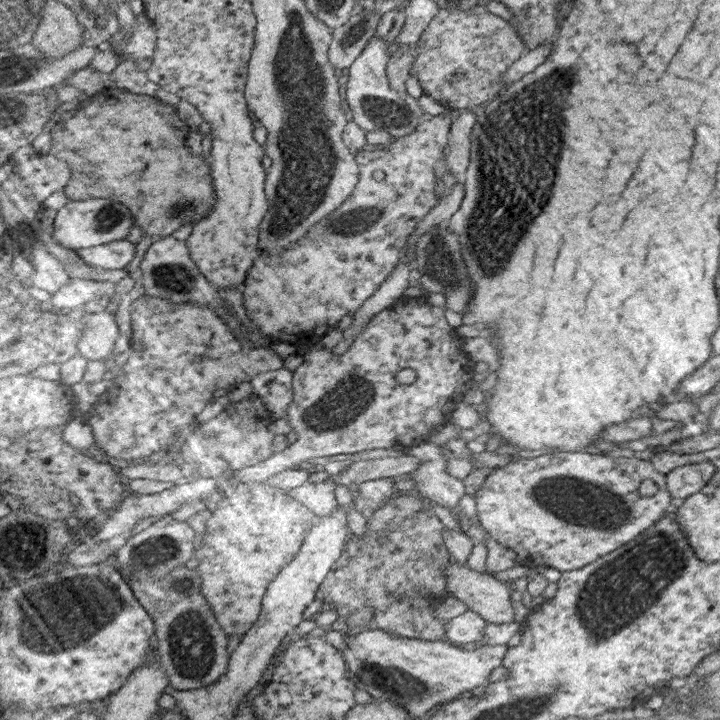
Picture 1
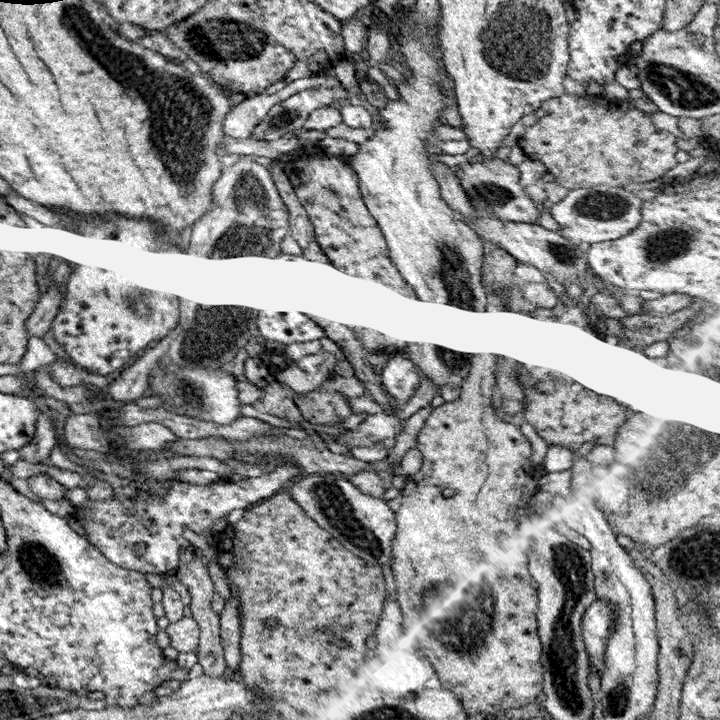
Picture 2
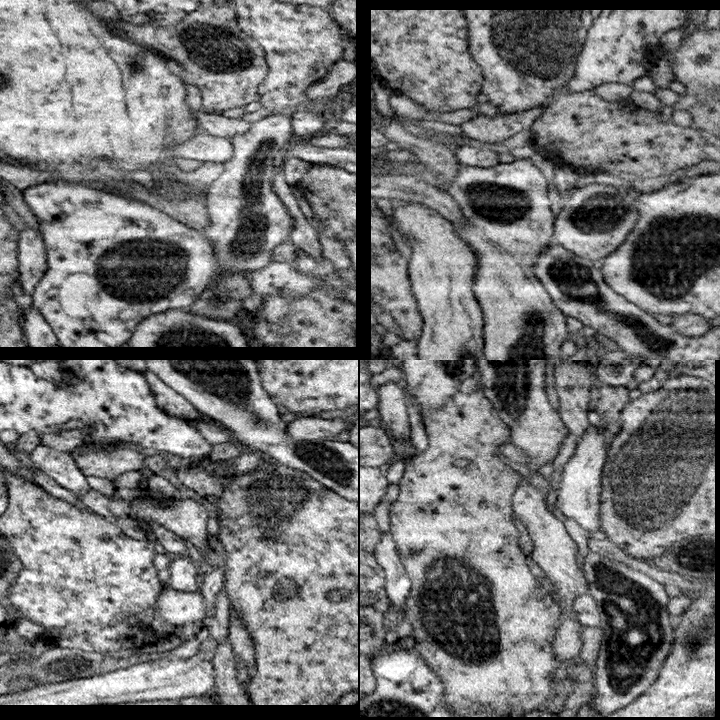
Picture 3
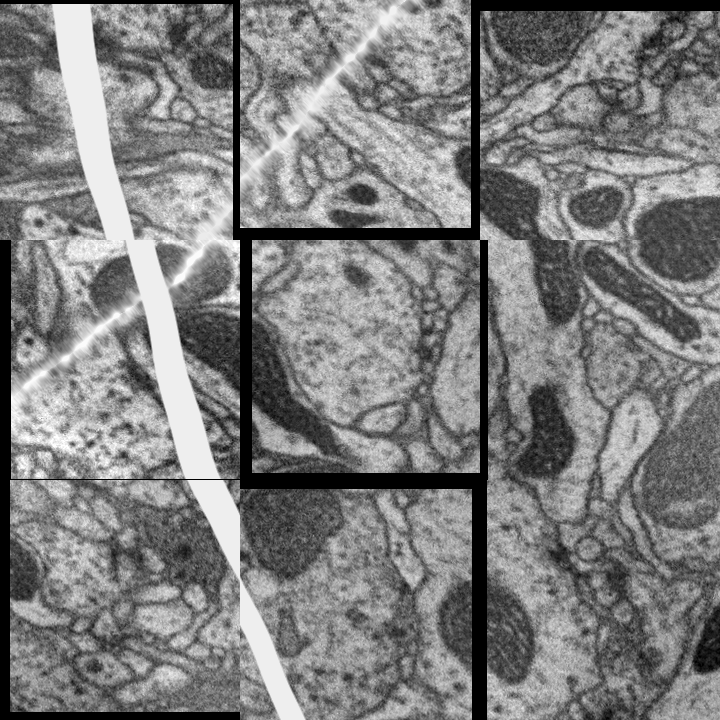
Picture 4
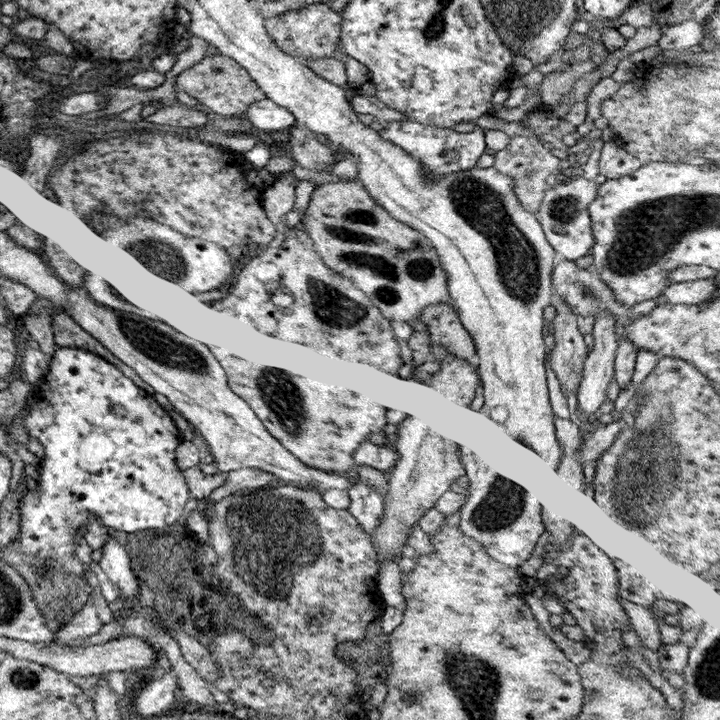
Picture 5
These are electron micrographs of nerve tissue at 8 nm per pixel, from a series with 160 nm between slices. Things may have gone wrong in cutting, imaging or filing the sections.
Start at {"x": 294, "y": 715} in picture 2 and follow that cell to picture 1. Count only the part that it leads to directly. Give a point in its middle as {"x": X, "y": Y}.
{"x": 398, "y": 568}

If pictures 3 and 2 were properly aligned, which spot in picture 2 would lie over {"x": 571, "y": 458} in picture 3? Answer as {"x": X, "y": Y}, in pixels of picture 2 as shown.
{"x": 566, "y": 477}

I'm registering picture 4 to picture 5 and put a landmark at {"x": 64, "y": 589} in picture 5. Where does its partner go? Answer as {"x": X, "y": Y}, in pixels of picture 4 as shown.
{"x": 73, "y": 562}

